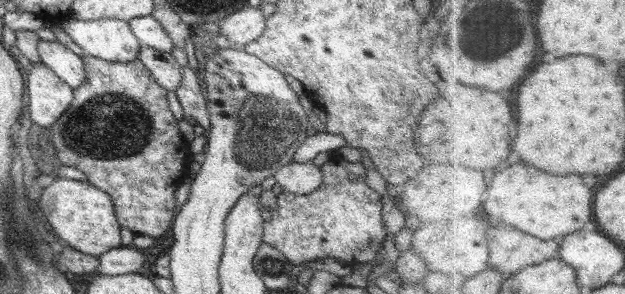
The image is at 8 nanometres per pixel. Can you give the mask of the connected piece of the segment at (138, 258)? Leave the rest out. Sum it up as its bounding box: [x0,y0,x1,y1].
[96,246,144,275]

